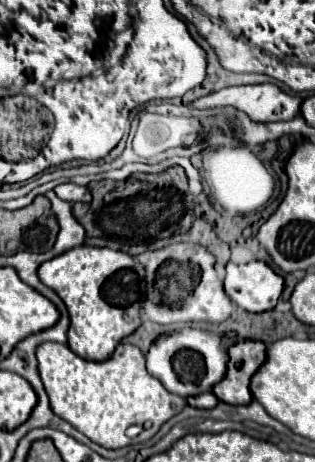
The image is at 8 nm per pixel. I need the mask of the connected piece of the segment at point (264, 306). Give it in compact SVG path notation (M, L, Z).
M252 260L248 264L226 264L224 290L236 306L248 312L272 310L282 294L282 288L284 278L262 260Z

